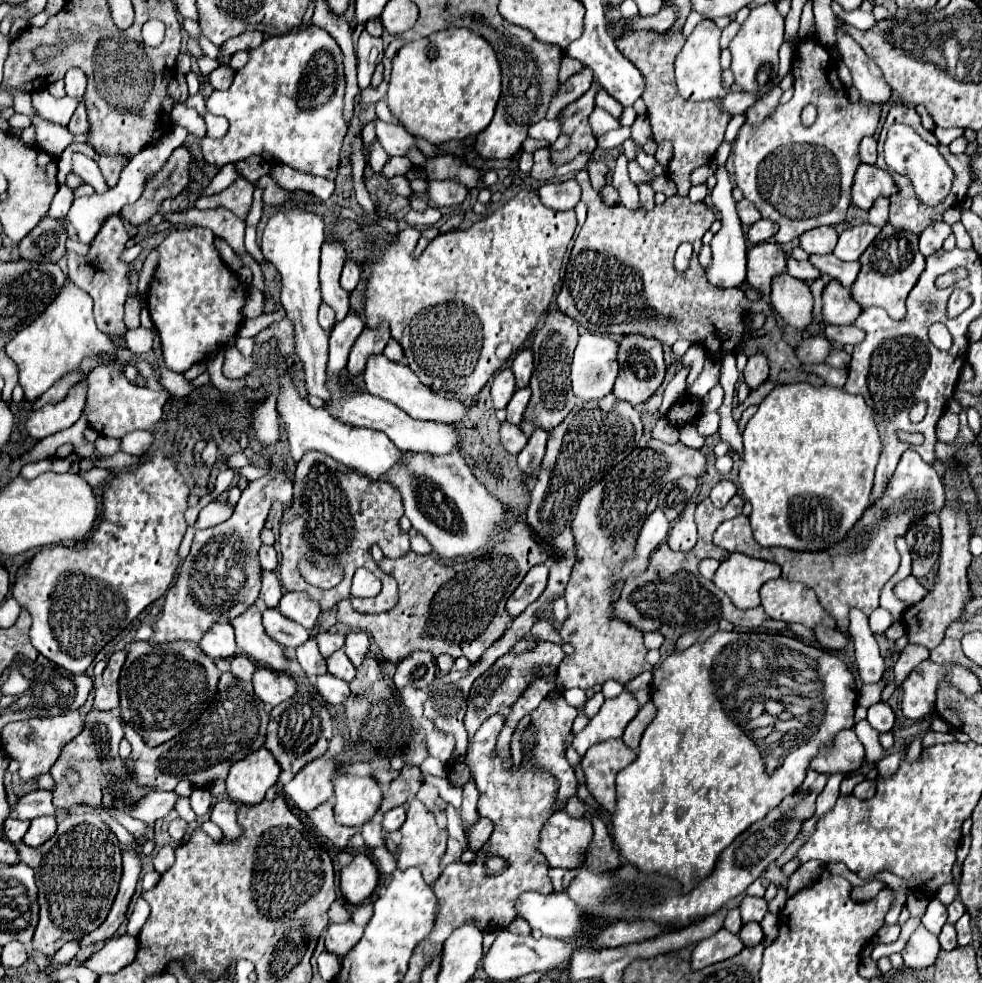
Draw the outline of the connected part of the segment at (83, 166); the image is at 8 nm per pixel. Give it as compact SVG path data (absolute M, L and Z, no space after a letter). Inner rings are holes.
M72 153L72 169L70 169L70 173L78 175L84 183L92 185L96 189L96 193L108 191L106 181L104 181L104 177L102 177L96 161L90 159L90 157L86 157L86 155L82 155L82 153Z

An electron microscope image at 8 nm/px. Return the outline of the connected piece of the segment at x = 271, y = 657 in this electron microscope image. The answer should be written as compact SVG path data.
M250 605L246 613L234 617L230 625L236 631L238 653L250 657L262 667L274 671L286 671L286 657L282 655L282 645L270 639L262 627L262 613L256 605Z

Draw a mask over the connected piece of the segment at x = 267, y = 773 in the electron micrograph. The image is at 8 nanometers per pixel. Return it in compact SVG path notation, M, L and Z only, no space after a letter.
M262 747L248 757L232 763L226 777L226 793L234 803L254 805L260 803L266 791L276 783L280 767L272 753Z

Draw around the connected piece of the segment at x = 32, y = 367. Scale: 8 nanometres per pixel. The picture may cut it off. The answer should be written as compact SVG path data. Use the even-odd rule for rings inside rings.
M66 281L64 287L60 289L60 293L56 295L56 299L46 307L46 311L32 325L22 329L4 347L4 353L18 365L18 371L20 371L20 381L18 383L22 385L24 397L28 401L36 401L62 375L66 375L68 371L78 367L80 361L86 355L102 352L116 352L118 361L121 363L134 363L142 371L142 375L150 379L148 387L164 389L160 385L156 373L152 371L152 367L146 361L140 361L140 358L136 357L127 348L122 349L112 345L108 335L98 331L98 327L94 323L94 315L92 315L92 299L90 299L90 295L84 293L82 289L78 289L72 281Z

